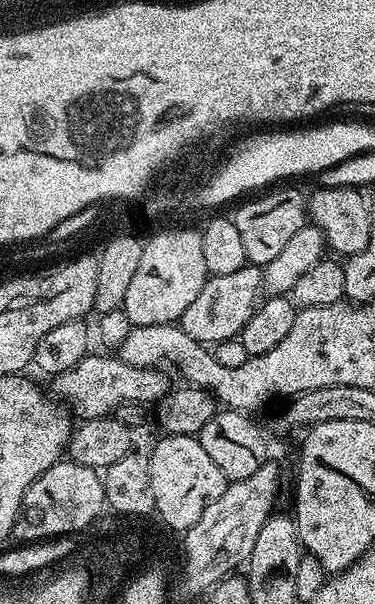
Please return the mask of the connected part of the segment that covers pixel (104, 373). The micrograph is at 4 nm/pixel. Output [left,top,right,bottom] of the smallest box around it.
[51,356,170,421]

